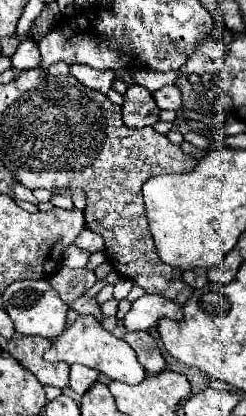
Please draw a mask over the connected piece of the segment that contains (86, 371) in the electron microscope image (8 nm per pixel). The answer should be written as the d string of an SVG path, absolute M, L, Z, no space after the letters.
M74 364L70 368L70 388L76 394L84 394L92 384L96 384L96 380L98 380L98 372L88 368L88 366Z

